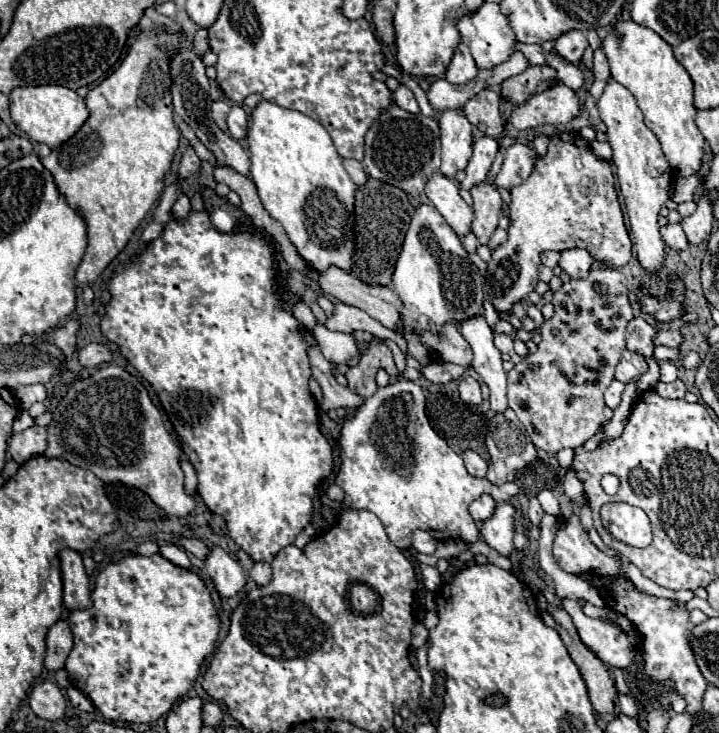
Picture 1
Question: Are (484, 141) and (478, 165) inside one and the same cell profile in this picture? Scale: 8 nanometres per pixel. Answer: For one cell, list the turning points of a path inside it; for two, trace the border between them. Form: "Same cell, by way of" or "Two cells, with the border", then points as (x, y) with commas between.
Same cell, by way of (476, 152)

